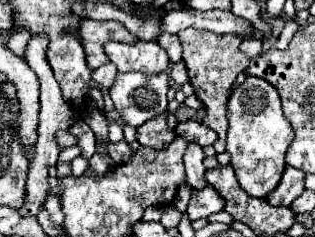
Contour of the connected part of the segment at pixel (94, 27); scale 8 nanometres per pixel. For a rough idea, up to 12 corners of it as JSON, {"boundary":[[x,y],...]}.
{"boundary":[[83,19],[69,29],[83,43],[87,65],[97,69],[109,57],[107,39],[137,41],[117,21]]}

